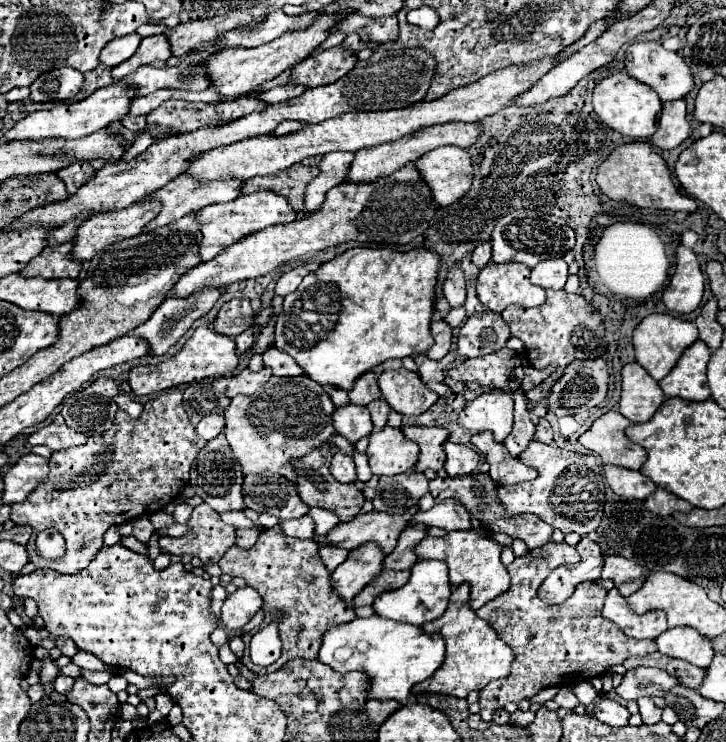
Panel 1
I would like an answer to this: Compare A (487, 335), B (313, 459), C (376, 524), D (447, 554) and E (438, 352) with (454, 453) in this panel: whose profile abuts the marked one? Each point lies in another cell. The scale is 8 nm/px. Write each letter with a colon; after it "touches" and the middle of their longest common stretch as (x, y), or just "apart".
A: apart
B: apart
C: apart
D: apart
E: apart

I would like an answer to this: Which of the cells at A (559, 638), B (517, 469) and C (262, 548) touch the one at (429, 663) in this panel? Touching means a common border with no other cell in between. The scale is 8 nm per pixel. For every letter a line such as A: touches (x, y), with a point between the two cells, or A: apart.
A: apart
B: apart
C: touches (329, 629)

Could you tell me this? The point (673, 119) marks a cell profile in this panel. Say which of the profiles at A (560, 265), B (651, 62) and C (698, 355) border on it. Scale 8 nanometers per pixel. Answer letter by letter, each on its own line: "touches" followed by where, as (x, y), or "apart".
A: apart
B: touches (673, 99)
C: apart

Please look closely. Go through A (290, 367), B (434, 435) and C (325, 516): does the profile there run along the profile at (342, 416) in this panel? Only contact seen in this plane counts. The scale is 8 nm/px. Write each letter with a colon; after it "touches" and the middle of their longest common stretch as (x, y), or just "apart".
A: apart
B: apart
C: apart

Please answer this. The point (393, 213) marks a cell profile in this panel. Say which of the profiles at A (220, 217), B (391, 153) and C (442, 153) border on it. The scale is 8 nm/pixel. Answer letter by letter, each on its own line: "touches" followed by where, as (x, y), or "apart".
A: touches (261, 230)
B: touches (379, 177)
C: touches (426, 184)

